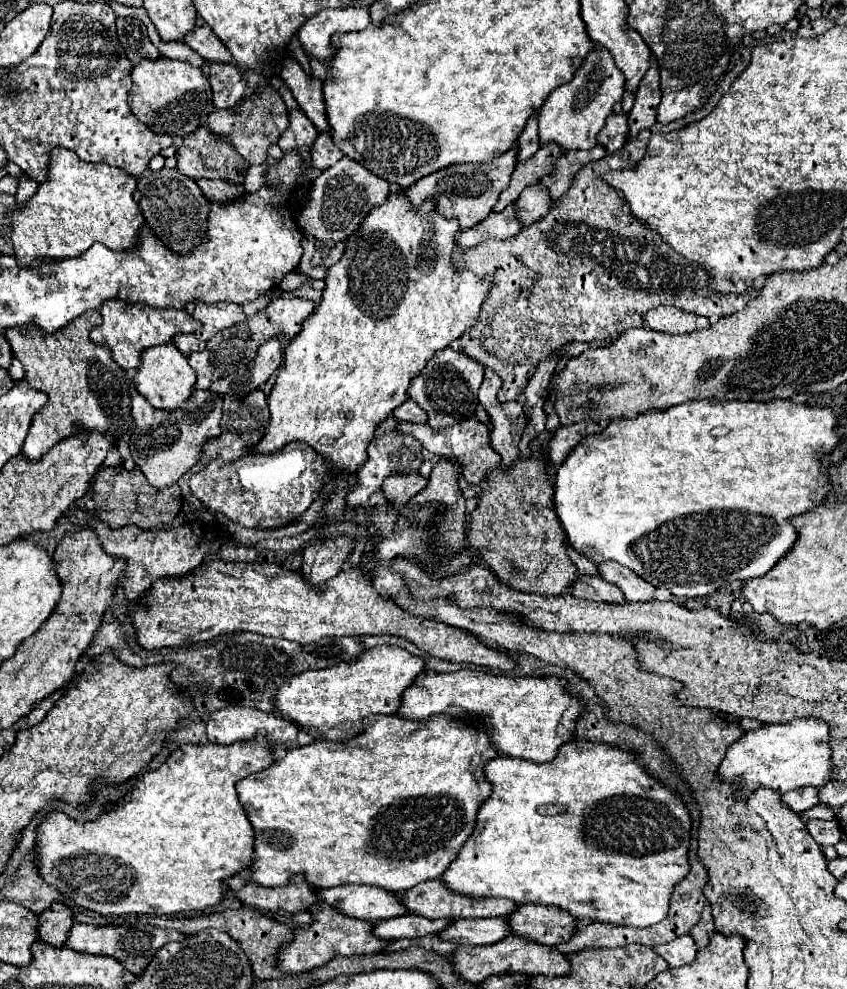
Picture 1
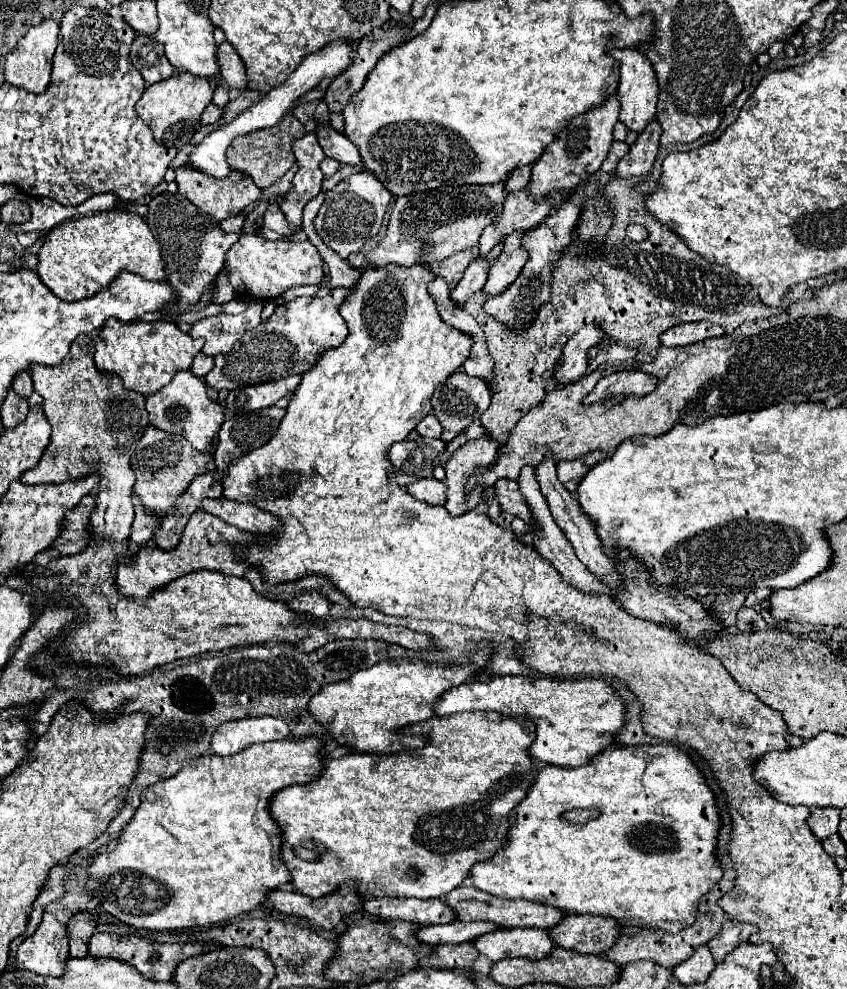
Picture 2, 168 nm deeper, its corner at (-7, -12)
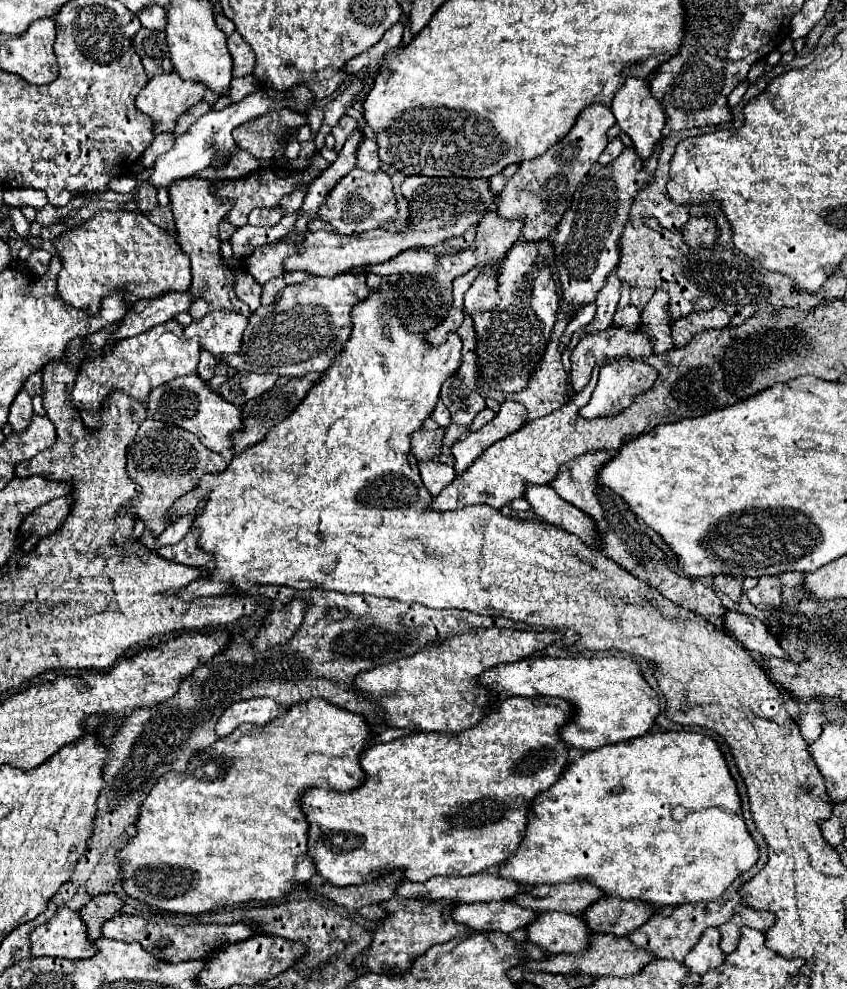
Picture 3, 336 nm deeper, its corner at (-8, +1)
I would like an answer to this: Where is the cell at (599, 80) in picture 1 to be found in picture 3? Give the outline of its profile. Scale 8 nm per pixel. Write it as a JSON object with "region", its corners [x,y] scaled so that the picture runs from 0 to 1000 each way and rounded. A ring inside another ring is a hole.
{"region":[[[700,104],[691,108],[691,112],[686,112],[686,116],[681,118],[681,124],[660,145],[655,145],[646,155],[620,163],[613,173],[601,181],[596,191],[589,195],[587,215],[594,219],[615,219],[620,223],[617,240],[622,244],[636,244],[643,240],[653,242],[653,234],[658,232],[665,215],[672,211],[681,185],[695,175],[698,167],[717,149],[717,132],[724,124],[726,116],[721,108],[712,104]]]}

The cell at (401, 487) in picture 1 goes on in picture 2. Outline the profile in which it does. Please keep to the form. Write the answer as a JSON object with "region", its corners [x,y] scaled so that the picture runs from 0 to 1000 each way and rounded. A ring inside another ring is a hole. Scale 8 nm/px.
{"region":[[[515,483],[494,485],[494,487],[482,491],[482,497],[489,504],[494,504],[498,508],[505,508],[510,512],[524,512],[524,508],[527,508],[527,489],[515,485]]]}

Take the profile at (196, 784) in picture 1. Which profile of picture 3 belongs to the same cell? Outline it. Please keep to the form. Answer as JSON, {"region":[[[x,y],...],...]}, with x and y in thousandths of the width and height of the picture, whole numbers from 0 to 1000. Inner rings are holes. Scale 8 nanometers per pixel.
{"region":[[[365,707],[362,711],[353,711],[351,715],[344,715],[336,723],[322,727],[315,733],[285,733],[275,743],[266,747],[256,747],[256,757],[247,755],[242,759],[235,759],[226,763],[221,778],[218,780],[200,780],[188,786],[183,796],[176,800],[176,804],[169,808],[164,826],[159,830],[162,842],[150,848],[148,856],[138,860],[138,871],[143,879],[143,891],[145,899],[152,907],[190,921],[202,921],[202,923],[244,923],[244,921],[256,921],[266,919],[280,913],[292,913],[292,911],[320,911],[339,905],[348,895],[362,893],[372,881],[370,881],[370,869],[362,865],[362,828],[353,816],[353,806],[360,798],[365,796],[384,796],[384,798],[400,798],[400,800],[412,800],[426,794],[429,790],[429,780],[424,774],[424,761],[431,757],[433,747],[438,745],[436,735],[431,733],[429,725],[417,723],[414,719],[398,717],[391,711],[384,711],[381,707]]]}

